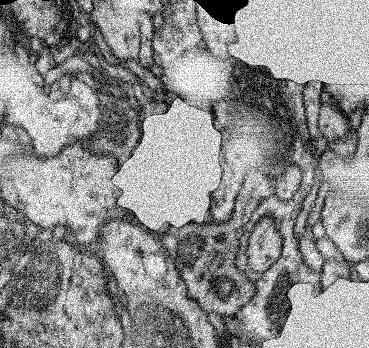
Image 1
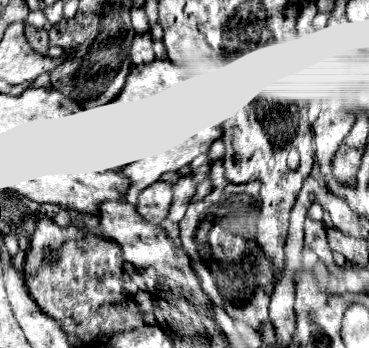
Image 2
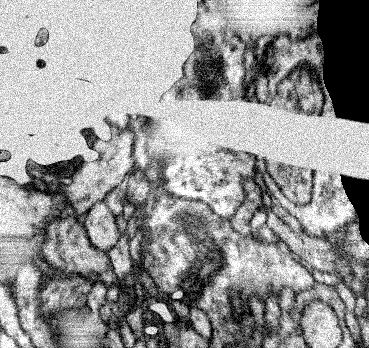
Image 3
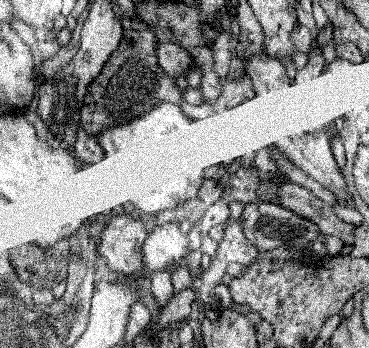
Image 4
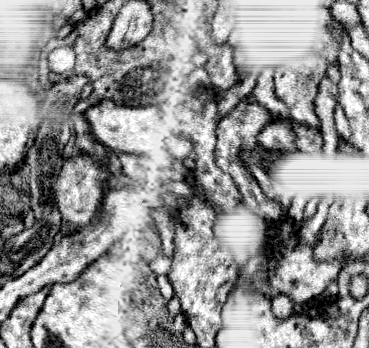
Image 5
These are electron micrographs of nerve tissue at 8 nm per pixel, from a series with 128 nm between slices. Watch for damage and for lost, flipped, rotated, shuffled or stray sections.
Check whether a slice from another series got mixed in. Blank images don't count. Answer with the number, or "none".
none

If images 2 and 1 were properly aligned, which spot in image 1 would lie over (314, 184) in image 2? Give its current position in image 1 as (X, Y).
(313, 202)

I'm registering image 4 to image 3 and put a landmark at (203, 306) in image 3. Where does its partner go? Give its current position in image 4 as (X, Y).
(269, 322)

